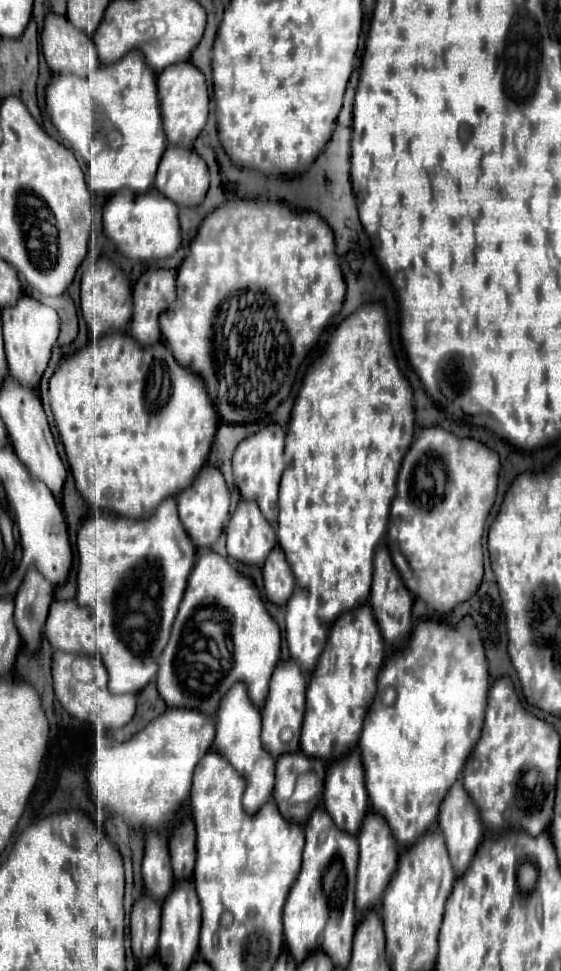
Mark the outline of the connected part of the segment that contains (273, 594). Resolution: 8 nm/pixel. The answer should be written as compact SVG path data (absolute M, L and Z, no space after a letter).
M278 545L266 557L262 571L264 571L264 587L268 599L276 605L284 605L292 595L296 583L290 565L286 563L286 559L282 559L282 551L278 551Z

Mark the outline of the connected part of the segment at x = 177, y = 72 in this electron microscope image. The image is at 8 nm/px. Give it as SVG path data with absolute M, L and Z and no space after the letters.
M192 61L178 63L178 67L166 67L166 71L158 75L158 93L160 93L162 121L164 121L168 143L192 147L210 115L210 109L208 109L210 97L208 97L208 85L206 85L204 73Z

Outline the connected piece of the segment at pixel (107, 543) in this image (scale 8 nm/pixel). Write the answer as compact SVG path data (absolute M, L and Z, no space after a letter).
M170 497L158 505L154 515L140 521L108 521L106 515L88 517L78 531L80 565L76 601L100 617L96 619L102 627L100 647L106 649L102 651L102 661L110 677L108 689L114 695L138 693L156 677L156 659L170 639L174 615L196 561L196 547L190 543L186 531L182 531L176 507L176 499Z

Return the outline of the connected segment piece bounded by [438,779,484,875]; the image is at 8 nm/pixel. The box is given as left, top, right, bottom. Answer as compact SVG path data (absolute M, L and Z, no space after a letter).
M462 779L454 783L450 795L442 801L438 827L446 837L452 867L456 875L462 875L484 837L482 819L474 803L470 803L470 795L462 791Z

